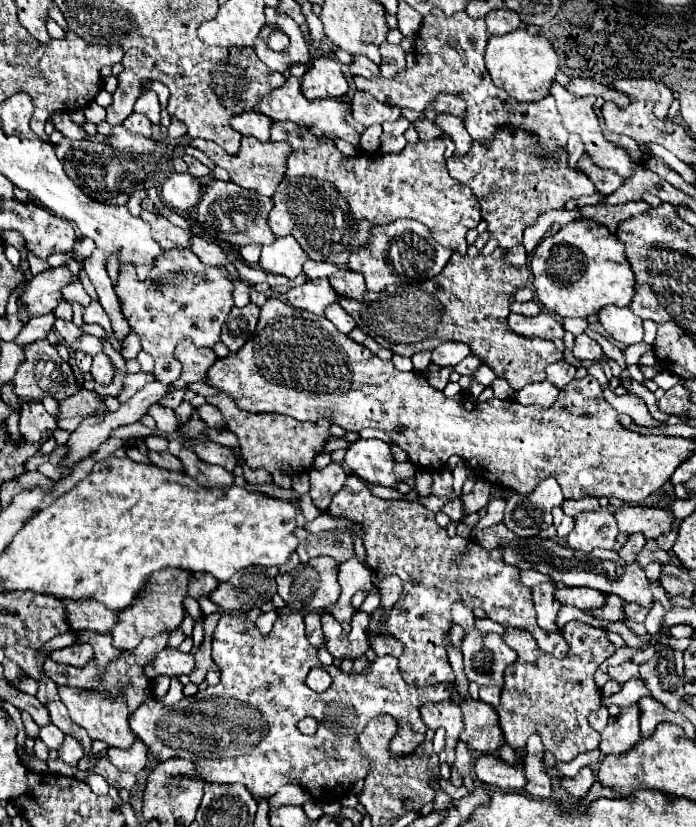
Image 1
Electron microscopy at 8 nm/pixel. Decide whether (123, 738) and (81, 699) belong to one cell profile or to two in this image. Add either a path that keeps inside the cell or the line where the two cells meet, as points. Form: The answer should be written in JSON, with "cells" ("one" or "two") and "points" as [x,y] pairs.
{"cells":"one","points":[[107,733]]}

